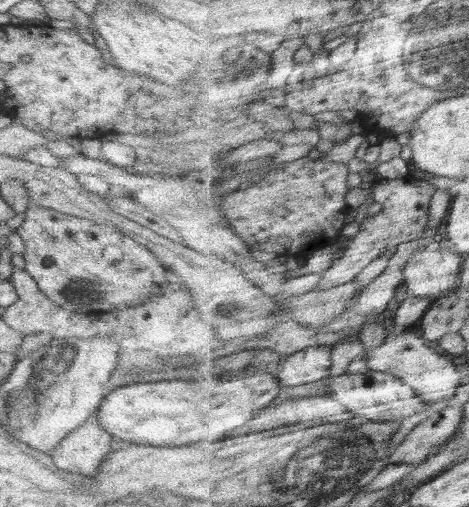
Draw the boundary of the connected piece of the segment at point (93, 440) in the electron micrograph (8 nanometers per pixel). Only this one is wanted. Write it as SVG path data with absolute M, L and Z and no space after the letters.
M96 414L71 430L52 450L52 460L60 470L78 474L96 474L96 468L110 452L112 435L99 423Z

